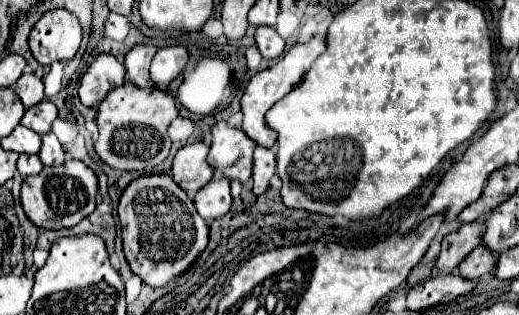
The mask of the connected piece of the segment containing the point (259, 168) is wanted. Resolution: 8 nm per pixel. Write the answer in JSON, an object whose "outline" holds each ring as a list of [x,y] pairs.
{"outline":[[[257,147],[255,149],[255,157],[253,157],[253,193],[261,195],[267,187],[269,187],[269,179],[273,177],[275,169],[277,169],[277,155],[275,149],[265,149],[265,147]]]}

